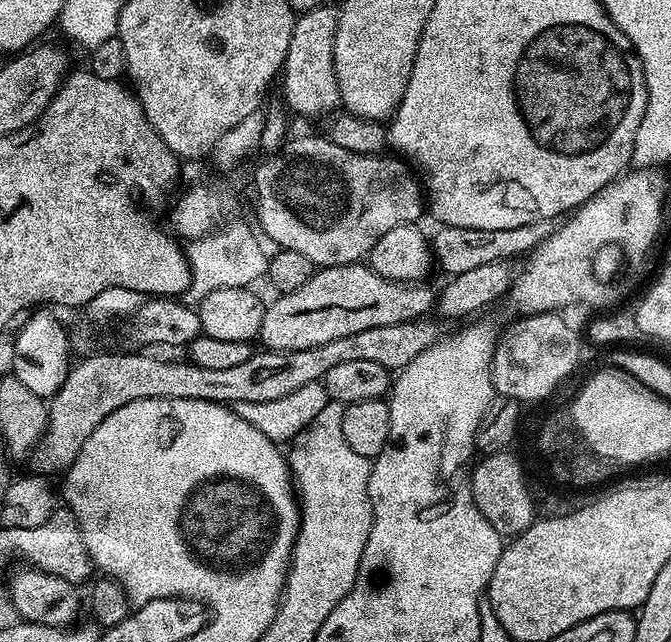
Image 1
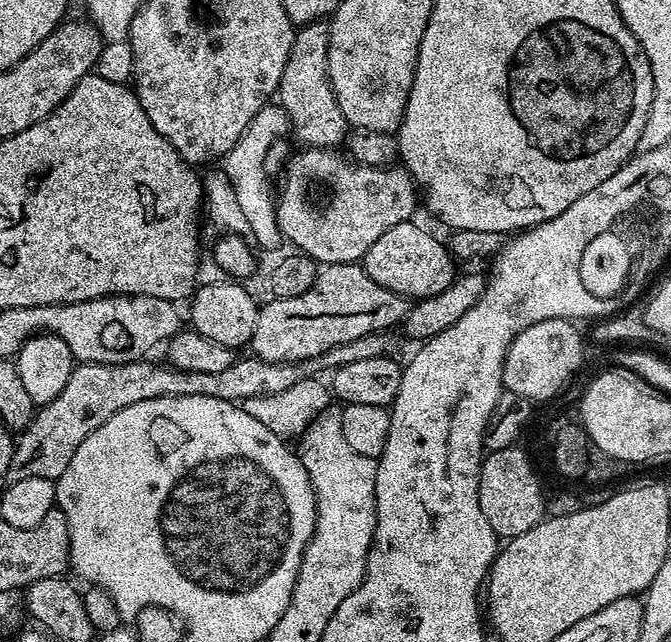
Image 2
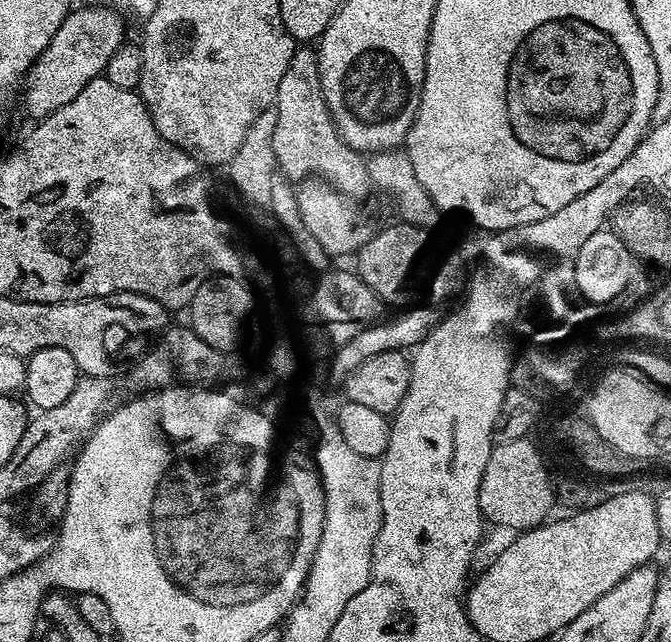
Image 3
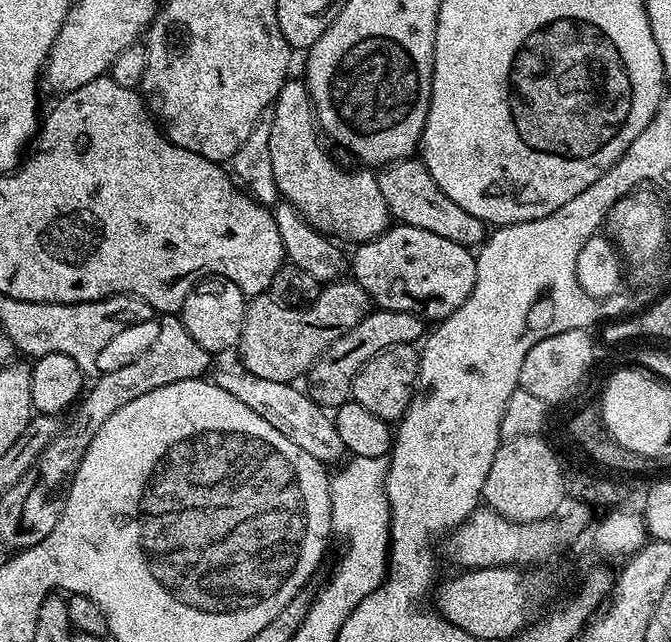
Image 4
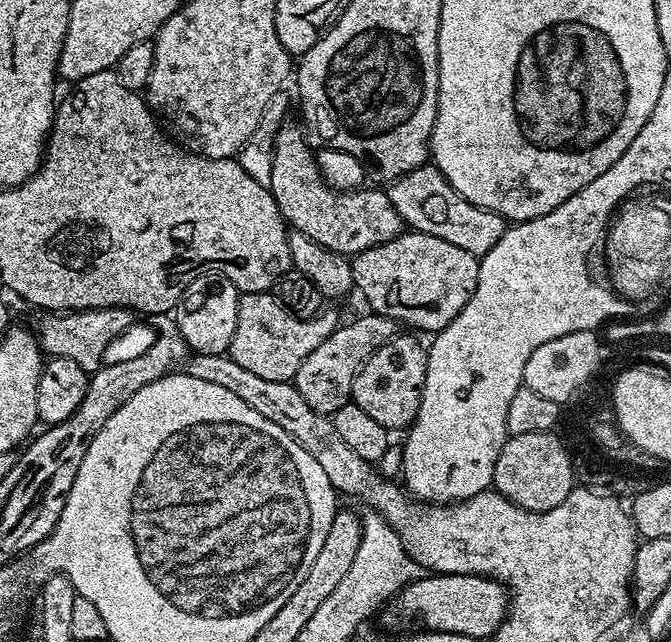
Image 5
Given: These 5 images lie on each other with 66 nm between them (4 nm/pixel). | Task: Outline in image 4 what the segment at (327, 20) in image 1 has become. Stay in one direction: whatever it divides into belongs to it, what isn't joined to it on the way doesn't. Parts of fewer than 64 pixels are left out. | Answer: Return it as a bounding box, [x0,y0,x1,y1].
[270,78,394,246]

